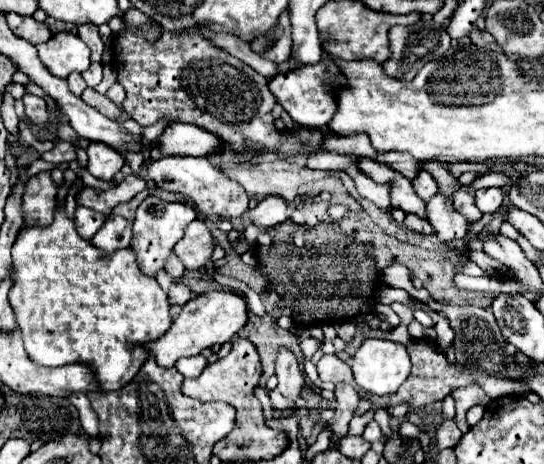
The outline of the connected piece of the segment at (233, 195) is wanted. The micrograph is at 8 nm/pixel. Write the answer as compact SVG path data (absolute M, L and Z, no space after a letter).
M163 156L159 160L149 158L147 172L157 188L181 194L205 218L219 216L219 218L227 218L227 220L237 220L247 210L249 198L247 198L243 186L237 184L235 180L229 180L225 174L221 174L217 168L213 168L207 158L193 158L193 156Z

